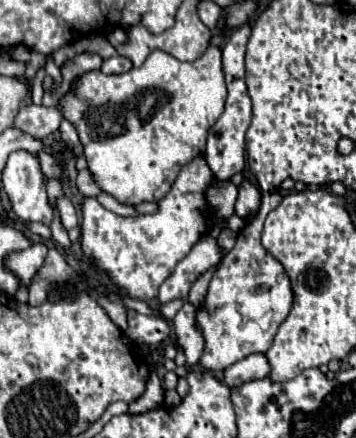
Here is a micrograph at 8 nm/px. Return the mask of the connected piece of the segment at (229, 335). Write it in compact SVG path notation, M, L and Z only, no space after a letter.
M278 193L262 197L260 211L244 227L244 231L238 233L234 249L224 257L220 269L214 273L204 303L196 311L196 327L204 337L204 353L198 361L198 367L202 369L218 373L252 353L266 353L276 329L290 313L290 279L282 265L260 245L264 219L280 201L282 195Z

